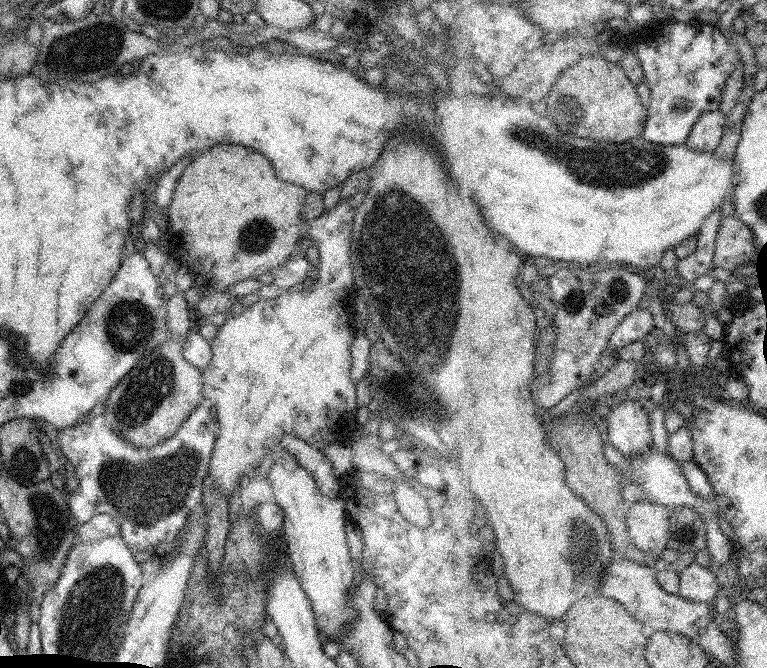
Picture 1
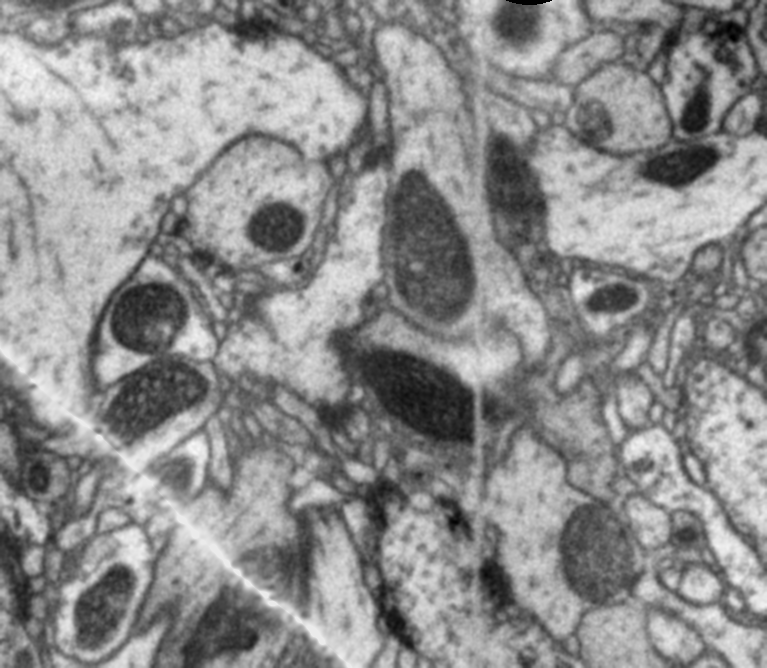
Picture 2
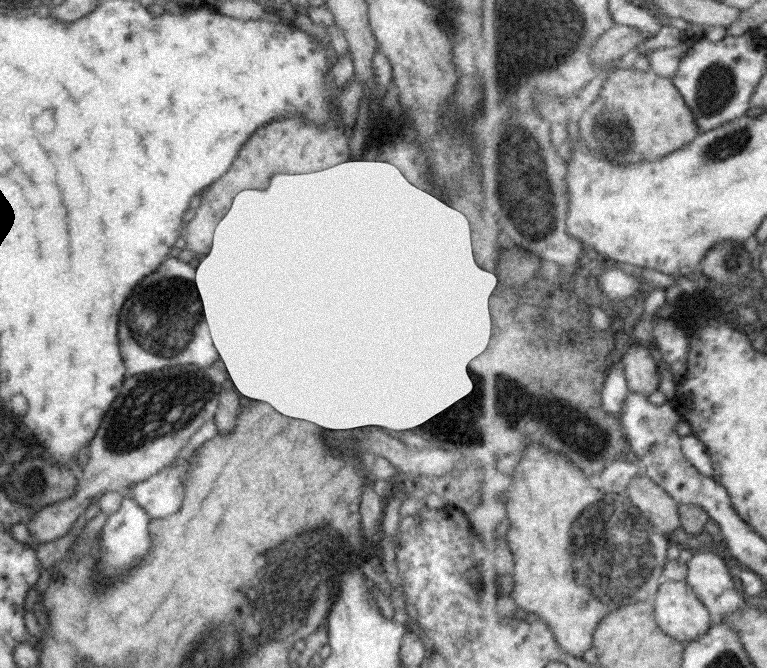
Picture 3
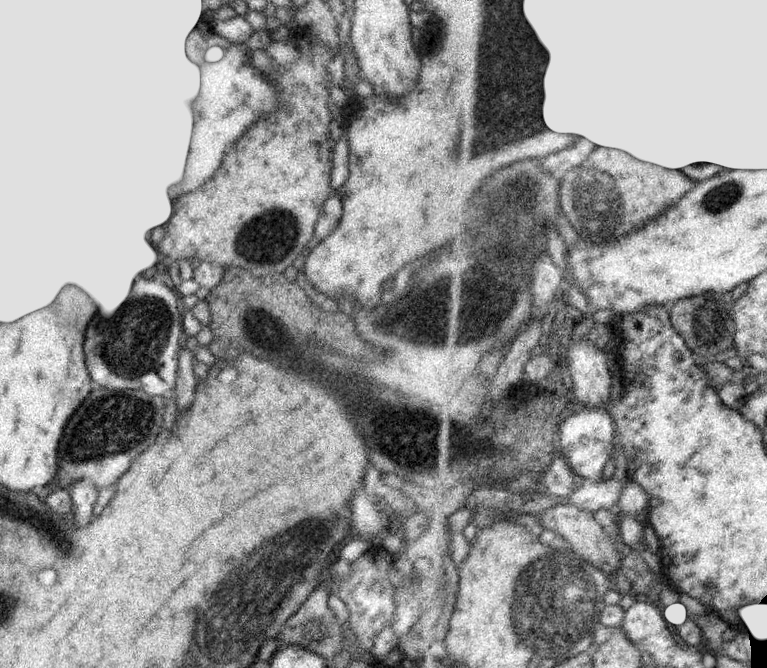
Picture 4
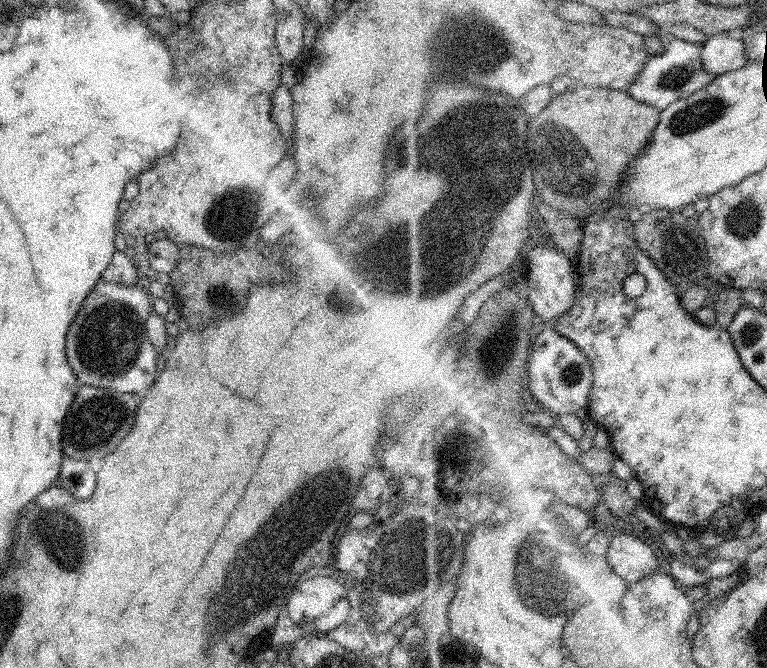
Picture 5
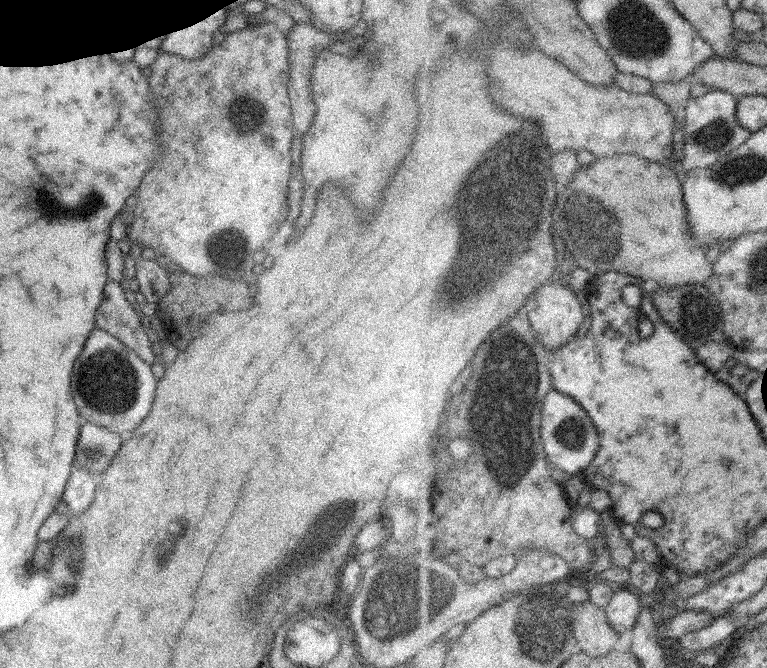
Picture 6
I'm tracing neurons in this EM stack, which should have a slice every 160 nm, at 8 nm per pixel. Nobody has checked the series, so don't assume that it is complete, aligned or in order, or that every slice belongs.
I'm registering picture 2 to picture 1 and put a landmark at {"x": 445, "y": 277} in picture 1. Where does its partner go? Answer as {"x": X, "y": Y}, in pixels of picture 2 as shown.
{"x": 460, "y": 273}

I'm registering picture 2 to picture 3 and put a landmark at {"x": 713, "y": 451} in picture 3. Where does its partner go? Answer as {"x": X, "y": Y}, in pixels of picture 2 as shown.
{"x": 701, "y": 461}

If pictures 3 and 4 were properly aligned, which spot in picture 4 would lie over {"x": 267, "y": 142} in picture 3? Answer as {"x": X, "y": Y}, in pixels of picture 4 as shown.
{"x": 242, "y": 164}

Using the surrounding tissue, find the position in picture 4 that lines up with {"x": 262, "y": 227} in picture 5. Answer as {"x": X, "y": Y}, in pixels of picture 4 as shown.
{"x": 296, "y": 250}

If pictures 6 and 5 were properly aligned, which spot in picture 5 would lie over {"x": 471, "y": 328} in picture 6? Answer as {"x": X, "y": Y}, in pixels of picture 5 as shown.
{"x": 461, "y": 276}

